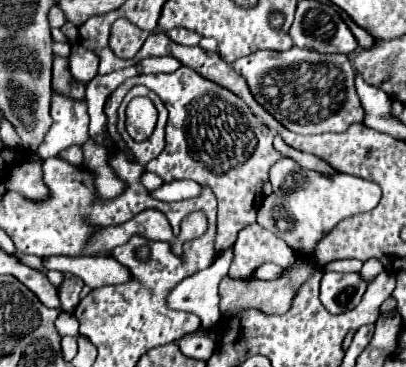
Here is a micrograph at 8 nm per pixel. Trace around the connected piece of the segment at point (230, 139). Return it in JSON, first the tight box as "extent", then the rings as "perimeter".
{"extent":[106,66,282,254],"perimeter":[[[180,66],[172,74],[134,76],[126,80],[118,90],[114,90],[106,102],[106,116],[108,134],[120,150],[126,150],[126,144],[116,130],[116,110],[124,94],[138,84],[154,90],[170,112],[166,124],[166,148],[158,158],[146,164],[146,172],[158,174],[164,182],[182,178],[194,182],[208,180],[208,186],[218,198],[214,250],[216,254],[222,254],[234,244],[236,234],[242,228],[256,222],[256,212],[264,198],[262,182],[268,180],[270,166],[282,158],[272,146],[274,132],[264,122],[260,122],[236,94],[226,88],[218,88],[218,84],[202,78],[200,74],[194,74],[188,66]]]}

